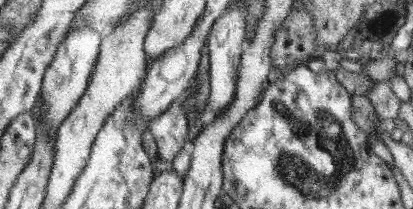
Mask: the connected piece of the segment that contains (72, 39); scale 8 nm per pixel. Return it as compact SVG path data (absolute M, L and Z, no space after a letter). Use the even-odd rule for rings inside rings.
M84 25L80 29L74 29L72 33L59 45L54 59L48 64L47 72L44 74L42 96L43 108L40 123L50 125L48 137L56 140L58 138L58 128L60 123L66 120L67 116L78 105L87 92L87 86L90 84L95 64L99 60L99 52L102 47L103 36L94 31L92 27Z

